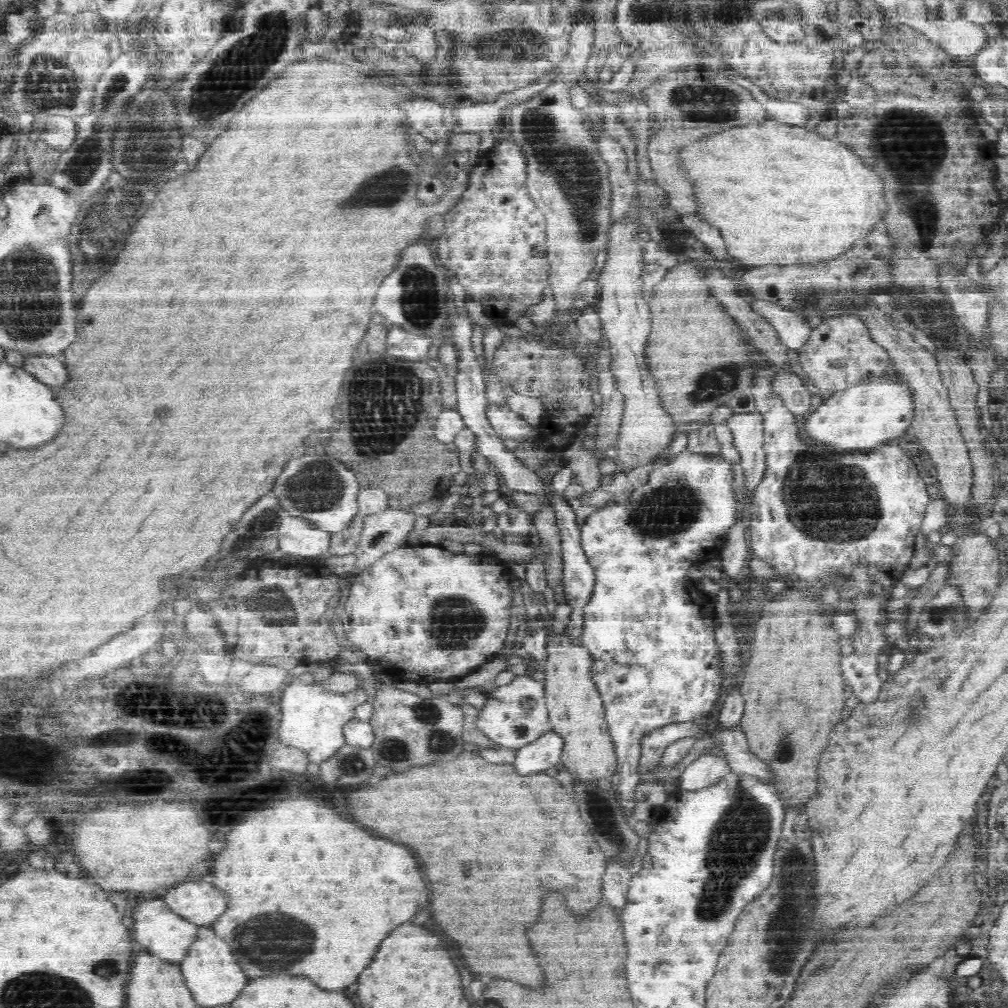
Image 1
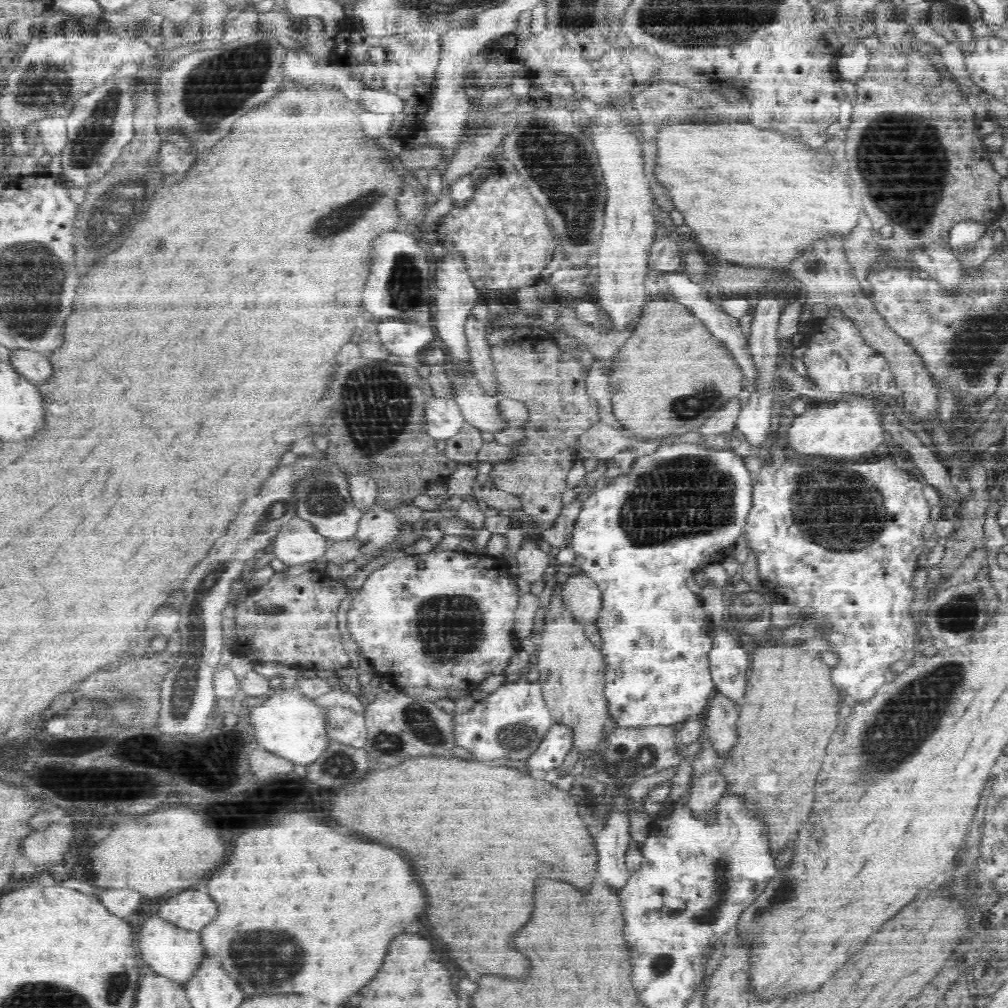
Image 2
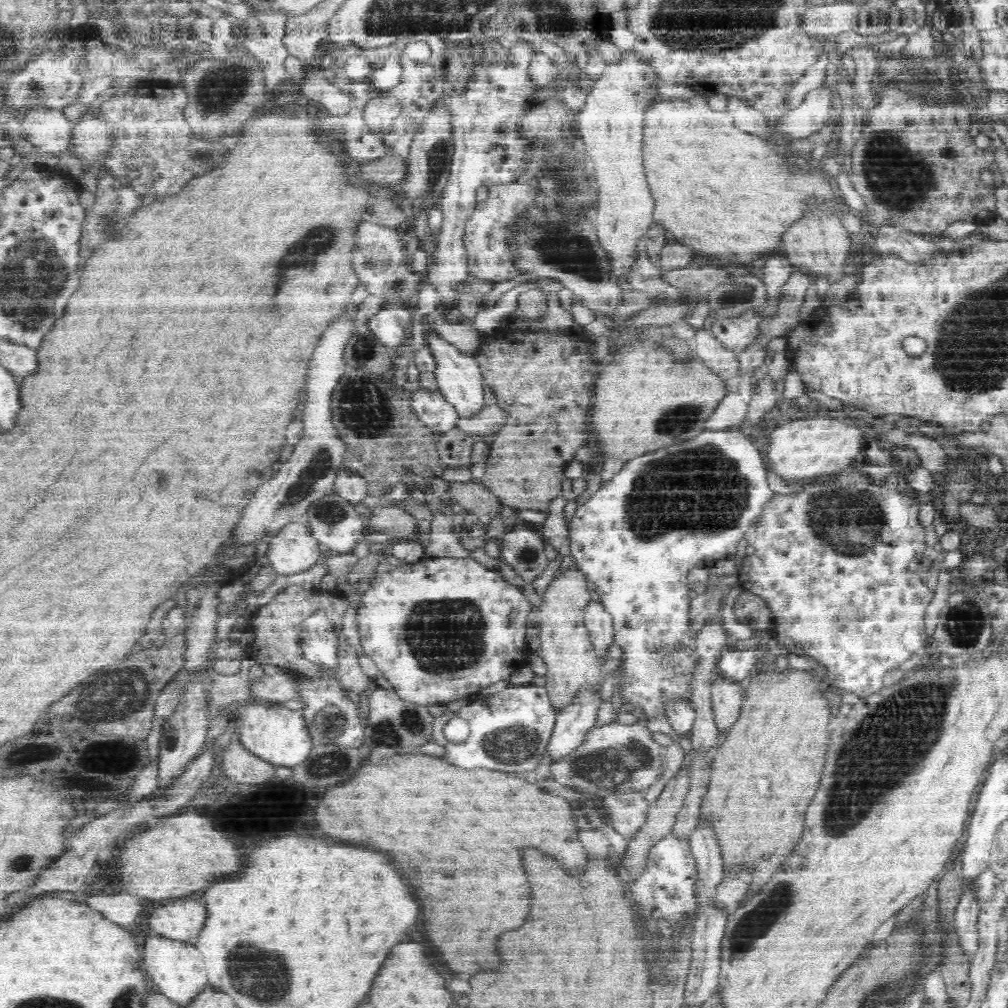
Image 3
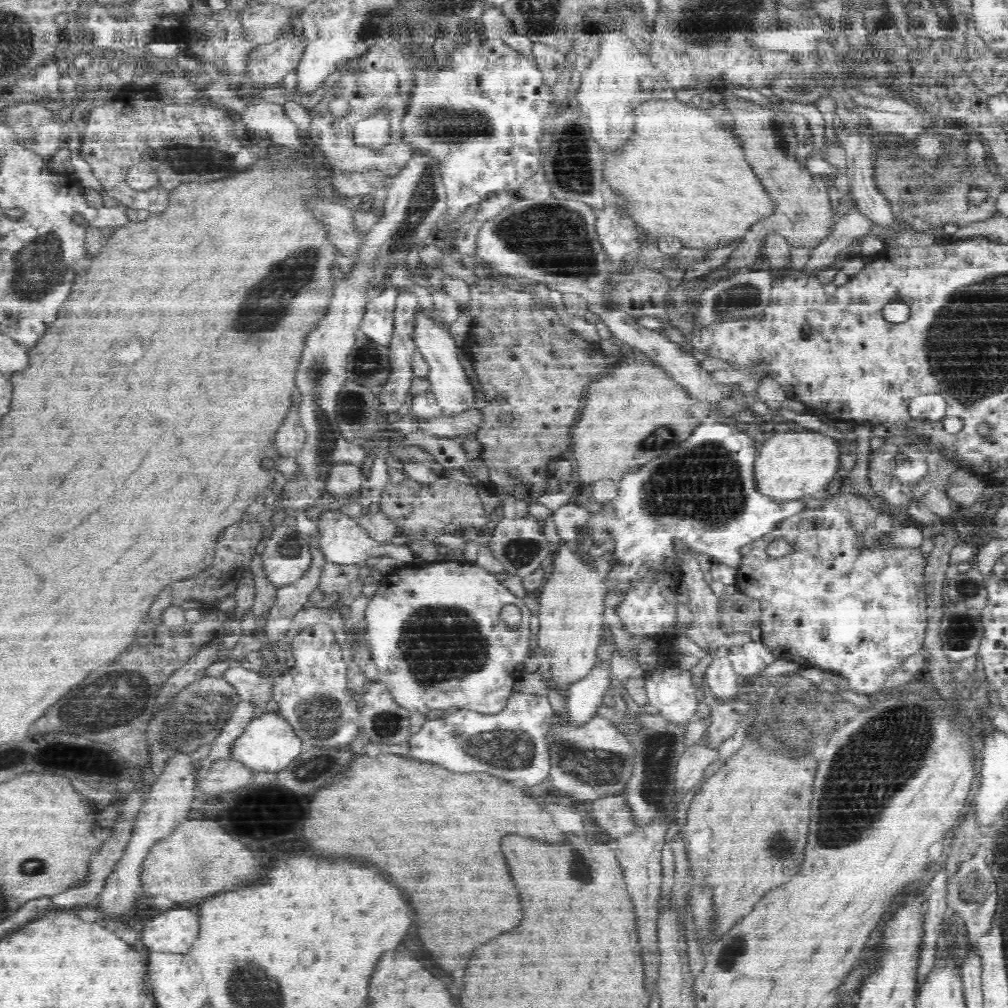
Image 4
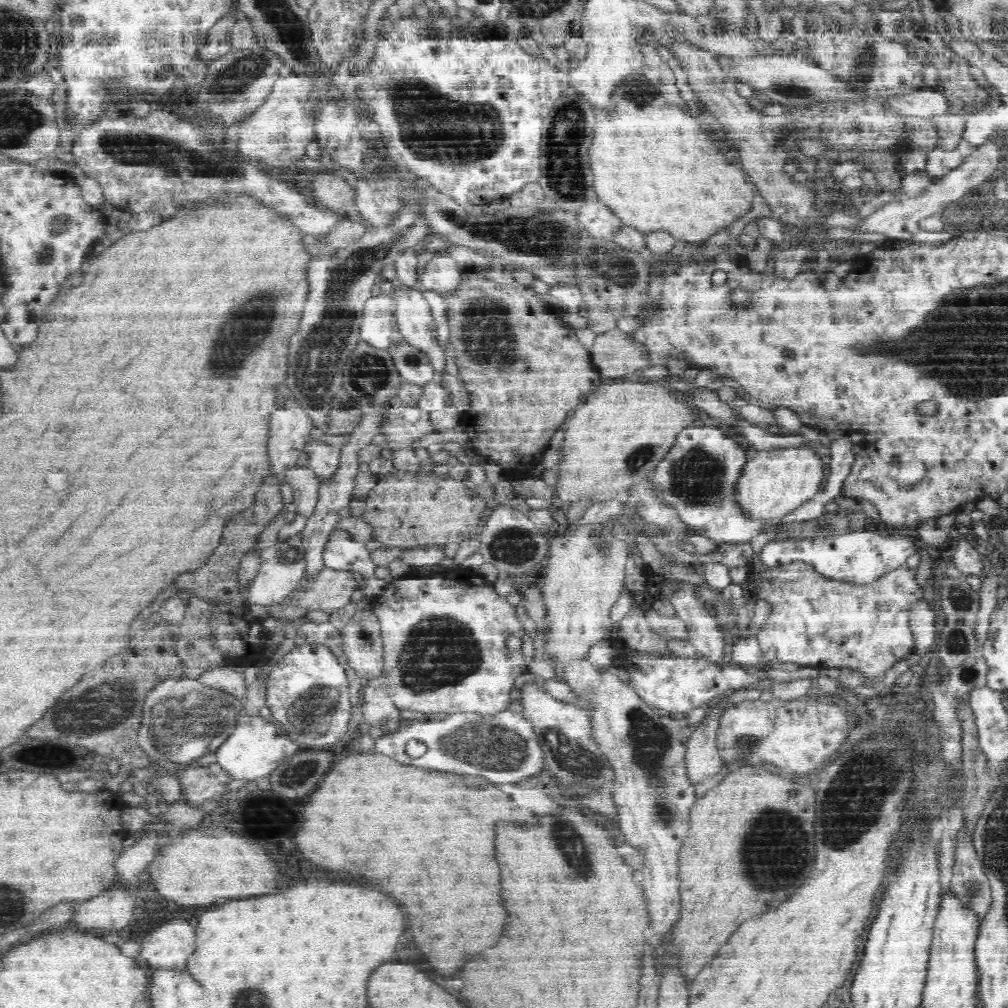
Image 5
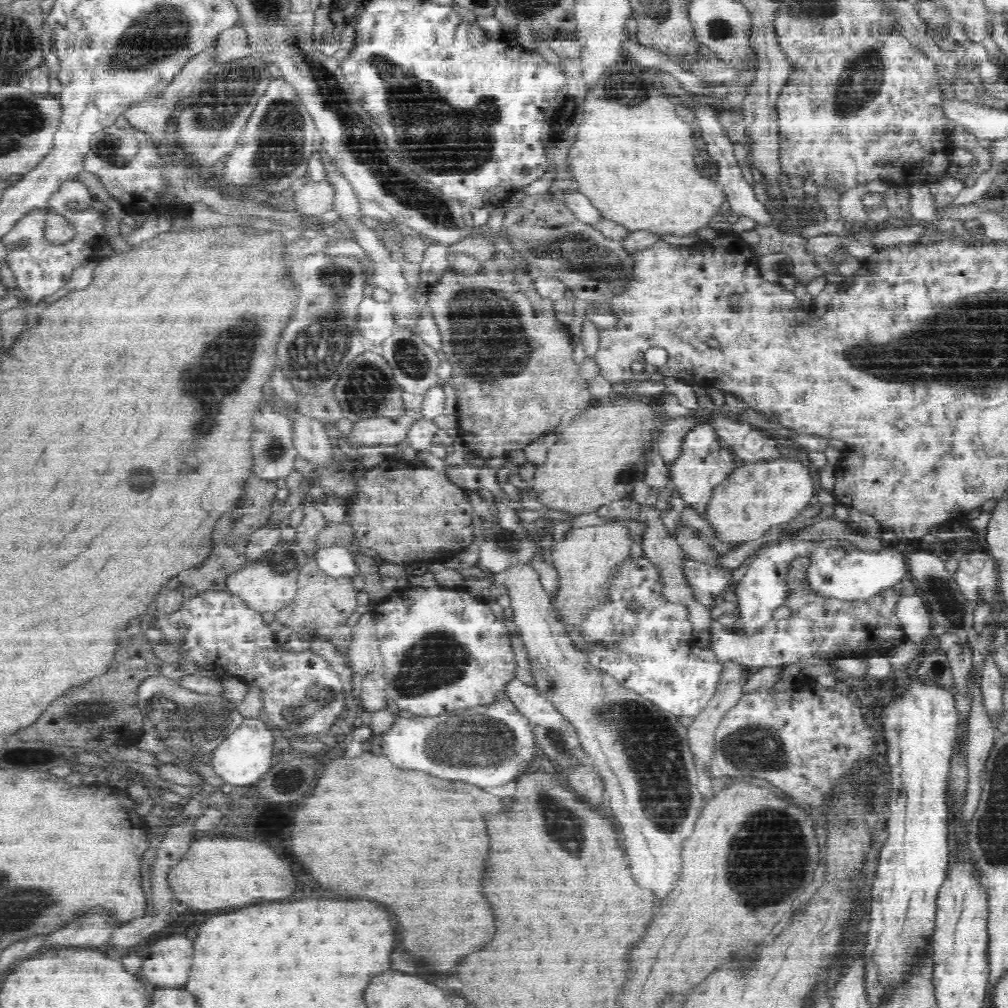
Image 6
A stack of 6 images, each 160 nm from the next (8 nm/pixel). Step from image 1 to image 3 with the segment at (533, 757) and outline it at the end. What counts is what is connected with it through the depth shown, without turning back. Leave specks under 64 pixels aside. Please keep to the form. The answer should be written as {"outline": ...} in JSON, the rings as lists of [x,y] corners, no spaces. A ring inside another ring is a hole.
{"outline":[[[584,693],[579,701],[557,714],[552,734],[544,748],[544,755],[554,764],[574,752],[596,724],[600,694]]]}

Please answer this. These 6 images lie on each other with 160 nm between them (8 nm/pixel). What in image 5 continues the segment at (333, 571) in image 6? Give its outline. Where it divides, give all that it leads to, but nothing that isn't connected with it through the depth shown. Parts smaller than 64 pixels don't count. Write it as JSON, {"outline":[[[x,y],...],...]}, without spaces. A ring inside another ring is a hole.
{"outline":[[[334,526],[324,550],[326,567],[350,571],[359,571],[366,581],[367,598],[376,599],[382,588],[387,586],[383,579],[374,576],[376,564],[372,562],[372,552],[366,548],[366,542],[360,542],[345,528]]]}

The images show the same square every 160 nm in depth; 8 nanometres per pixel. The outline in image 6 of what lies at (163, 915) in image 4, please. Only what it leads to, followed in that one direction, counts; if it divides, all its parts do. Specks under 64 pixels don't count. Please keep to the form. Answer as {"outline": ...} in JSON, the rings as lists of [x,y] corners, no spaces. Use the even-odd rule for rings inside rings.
{"outline":[[[172,934],[140,949],[142,974],[158,986],[180,986],[188,980],[194,946],[184,934]]]}

